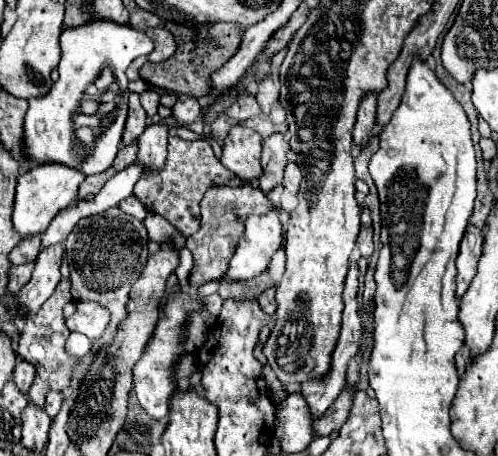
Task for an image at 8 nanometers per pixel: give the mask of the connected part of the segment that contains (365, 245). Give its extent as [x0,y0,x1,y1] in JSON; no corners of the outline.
[358,209,374,257]

